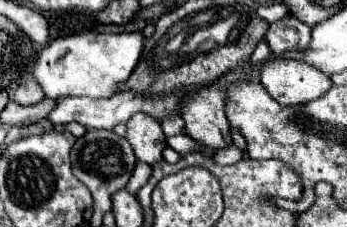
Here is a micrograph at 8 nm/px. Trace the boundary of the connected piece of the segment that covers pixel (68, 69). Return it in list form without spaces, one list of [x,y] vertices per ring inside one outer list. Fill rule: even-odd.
[[[83,32],[65,38],[55,38],[53,42],[39,50],[31,76],[41,86],[45,98],[51,100],[65,96],[107,98],[117,92],[117,84],[129,78],[141,56],[141,50],[143,50],[141,32],[117,32],[117,34]]]

